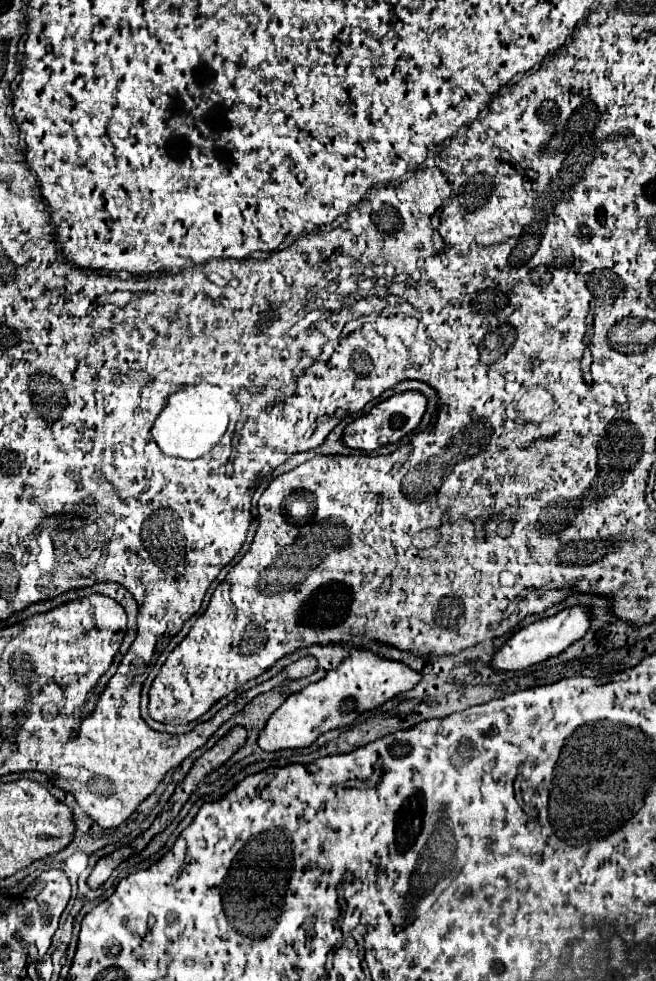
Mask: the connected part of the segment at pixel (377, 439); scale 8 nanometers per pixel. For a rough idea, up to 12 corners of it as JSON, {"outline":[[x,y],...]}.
{"outline":[[394,394],[348,424],[342,440],[366,452],[418,428],[428,398]]}

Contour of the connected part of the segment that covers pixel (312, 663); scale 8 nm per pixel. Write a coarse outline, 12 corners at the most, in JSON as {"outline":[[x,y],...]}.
{"outline":[[304,656],[286,666],[288,680],[310,676],[318,662],[314,656]]}

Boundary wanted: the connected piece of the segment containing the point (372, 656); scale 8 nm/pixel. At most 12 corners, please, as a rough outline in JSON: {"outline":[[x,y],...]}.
{"outline":[[354,646],[290,694],[260,732],[270,752],[310,746],[414,688],[420,672]]}

